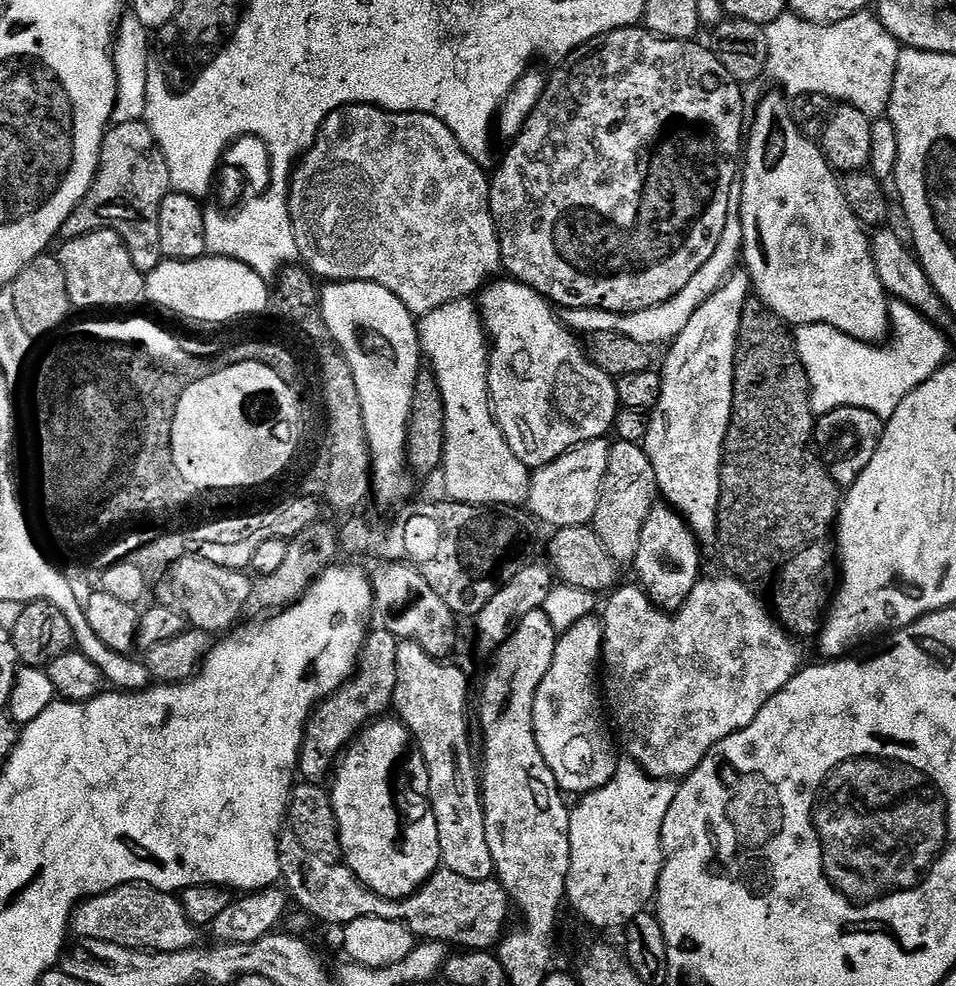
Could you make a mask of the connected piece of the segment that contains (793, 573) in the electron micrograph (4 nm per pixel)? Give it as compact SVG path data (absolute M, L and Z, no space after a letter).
M822 539L806 546L802 554L797 554L780 565L776 576L779 584L774 590L772 608L781 628L789 636L815 637L823 629L830 607L830 593L834 588L834 561L837 556L837 549L827 539Z

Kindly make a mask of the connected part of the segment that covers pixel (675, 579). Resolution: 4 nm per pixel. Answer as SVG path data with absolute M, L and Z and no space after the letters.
M657 503L650 510L646 522L642 526L642 534L638 542L638 554L634 561L639 587L664 612L676 612L690 598L694 586L702 578L700 572L700 551L702 545L690 526L667 503Z

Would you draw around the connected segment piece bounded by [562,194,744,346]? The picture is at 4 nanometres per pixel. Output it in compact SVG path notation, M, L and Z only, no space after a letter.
M734 194L730 198L730 210L726 210L726 226L722 230L722 238L718 238L718 247L714 254L710 254L710 262L690 278L690 282L676 295L673 300L668 300L665 304L660 304L656 308L648 308L645 312L607 312L597 308L566 308L563 309L562 319L564 325L577 334L591 334L602 330L614 330L618 334L626 334L634 338L634 342L642 342L649 346L656 344L667 345L675 340L682 330L686 330L686 322L694 318L694 310L710 298L710 294L717 292L728 277L737 271L742 260L744 250L744 239L742 238L742 222L740 221L740 197Z

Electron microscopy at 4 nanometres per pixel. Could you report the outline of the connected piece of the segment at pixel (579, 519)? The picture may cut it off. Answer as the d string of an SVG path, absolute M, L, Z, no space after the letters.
M607 439L591 440L570 449L562 458L535 469L531 473L526 501L531 515L537 521L549 524L549 529L591 525L598 510L600 491L608 473L612 444Z

